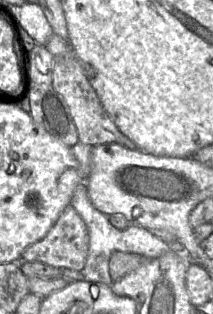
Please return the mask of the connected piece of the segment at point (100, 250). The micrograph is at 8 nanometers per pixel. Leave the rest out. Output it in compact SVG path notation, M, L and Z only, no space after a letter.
M84 181L76 187L70 205L85 222L89 235L88 255L85 266L81 270L85 281L103 283L106 285L111 285L113 283L109 274L109 259L114 251L136 253L148 258L158 258L165 253L172 251L167 243L155 236L148 229L135 225L129 225L123 230L115 228L109 222L107 215L98 211L91 203Z

